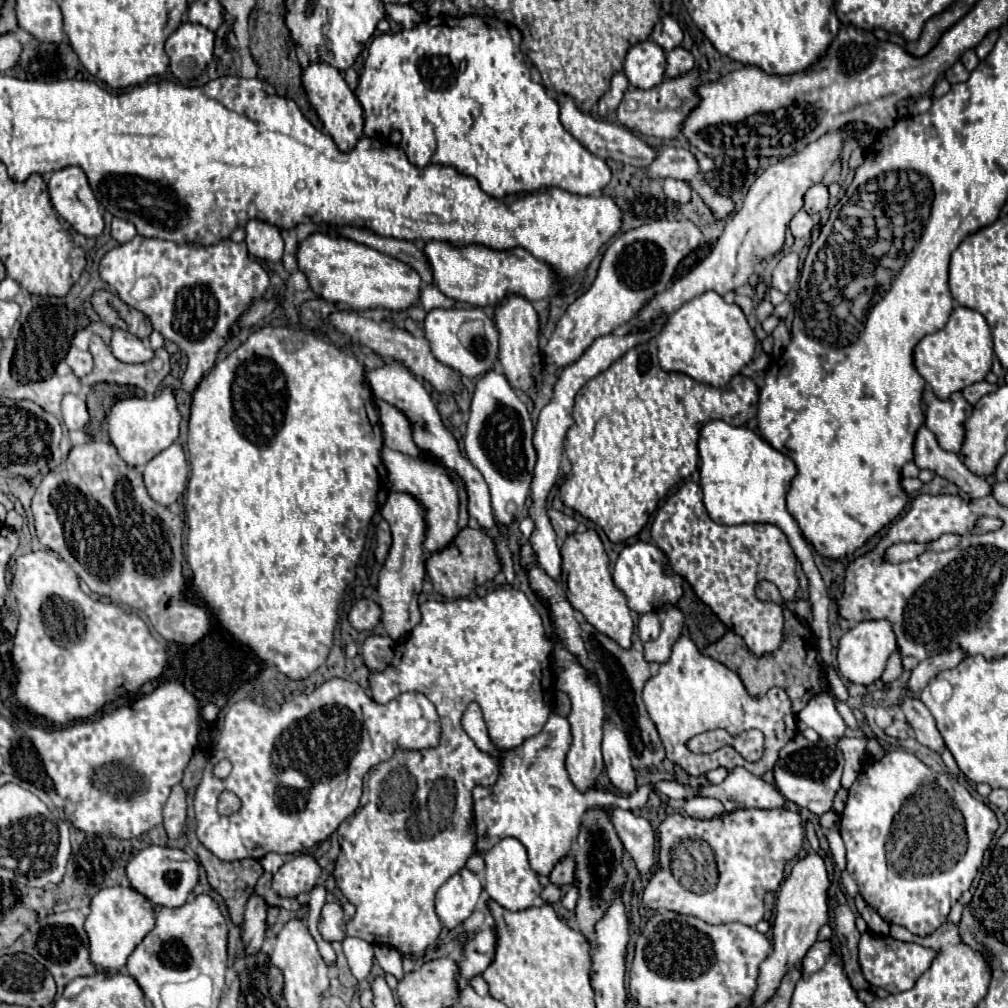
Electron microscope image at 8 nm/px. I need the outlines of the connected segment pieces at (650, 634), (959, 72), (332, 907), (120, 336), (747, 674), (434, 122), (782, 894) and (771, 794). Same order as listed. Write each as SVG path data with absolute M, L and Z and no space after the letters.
M652 611L652 613L646 613L640 617L638 625L636 625L636 631L640 635L640 639L646 643L646 641L652 641L660 635L660 621L658 621L658 615Z
M954 63L948 71L946 71L946 79L950 83L960 83L960 81L966 81L970 77L970 73L966 71L966 67L962 63Z
M324 903L318 929L326 941L342 941L346 937L346 925L342 921L342 907L338 903Z
M114 327L114 331L112 331L110 349L112 349L114 357L124 363L144 363L154 357L154 351L150 347L146 347L136 335L132 335L130 331L118 329L118 327Z
M788 617L788 629L786 629L786 635L784 635L784 641L780 645L780 649L776 649L774 653L770 655L762 655L762 657L754 657L754 655L748 655L746 647L742 645L740 639L734 641L734 633L728 631L724 637L720 637L716 643L710 643L704 647L704 655L724 663L728 669L736 671L746 687L746 691L752 695L752 697L760 697L764 695L770 687L782 687L786 689L790 701L792 701L792 713L796 715L800 709L804 709L804 705L814 697L818 695L820 691L824 691L824 677L822 677L822 667L818 667L818 659L816 659L816 653L814 657L808 659L808 653L806 653L806 645L804 645L804 639L814 639L810 629L800 621L796 623L794 617Z
M436 15L436 17L422 19L412 29L376 35L372 39L370 47L368 47L366 61L364 61L362 69L358 71L358 87L356 87L356 97L358 97L358 101L364 109L364 135L376 137L376 133L378 133L378 137L386 137L386 131L400 131L402 149L406 151L408 159L416 167L426 167L426 165L432 165L432 163L452 165L460 173L478 179L480 187L492 197L506 197L506 195L512 195L512 193L532 193L532 191L546 189L546 187L560 187L560 189L576 193L576 195L592 195L592 193L602 191L610 181L608 165L602 159L598 159L596 155L592 155L584 145L580 145L562 127L558 101L552 99L540 83L530 79L530 67L526 63L526 57L520 51L520 41L522 41L522 33L514 25L504 23L496 17L488 17L488 15L466 15L466 17Z
M808 853L806 857L798 859L792 865L790 875L784 879L780 891L778 891L778 899L776 899L776 917L774 917L774 925L772 925L772 955L760 965L760 977L758 977L758 989L752 997L752 1003L756 1007L762 1007L776 991L776 987L780 985L782 977L794 967L798 965L798 961L806 955L806 951L814 945L814 941L818 939L818 931L822 925L828 923L828 873L826 873L826 865L824 859L816 853Z
M736 767L728 771L728 777L720 785L702 783L698 787L700 797L720 799L726 811L736 809L774 809L784 807L786 799L778 793L772 783L748 773L744 767Z

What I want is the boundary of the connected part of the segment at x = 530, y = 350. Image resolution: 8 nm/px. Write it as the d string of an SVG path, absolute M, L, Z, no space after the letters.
M508 295L504 303L500 303L494 309L494 325L500 335L500 353L498 359L504 367L504 375L510 381L514 389L530 391L532 383L540 379L540 355L538 355L538 335L540 335L540 323L538 323L538 313L532 307L528 299L522 295Z

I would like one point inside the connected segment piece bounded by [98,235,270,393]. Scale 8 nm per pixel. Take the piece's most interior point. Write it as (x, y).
(195, 297)

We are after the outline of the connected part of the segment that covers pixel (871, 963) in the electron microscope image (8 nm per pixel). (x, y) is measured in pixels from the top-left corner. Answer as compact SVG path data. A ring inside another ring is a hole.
M864 933L860 939L860 967L862 975L874 985L882 987L888 993L902 993L908 991L916 979L932 965L936 957L936 949L928 949L916 943L904 943L896 941L892 937L874 937L872 933Z

